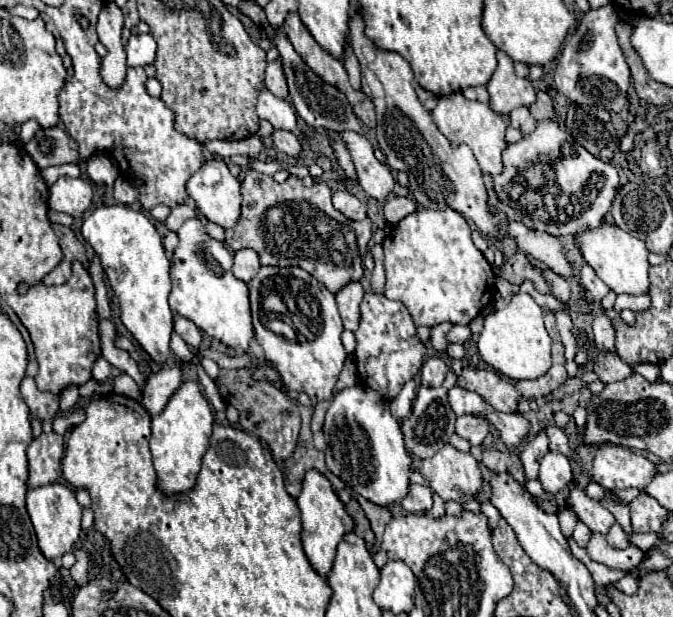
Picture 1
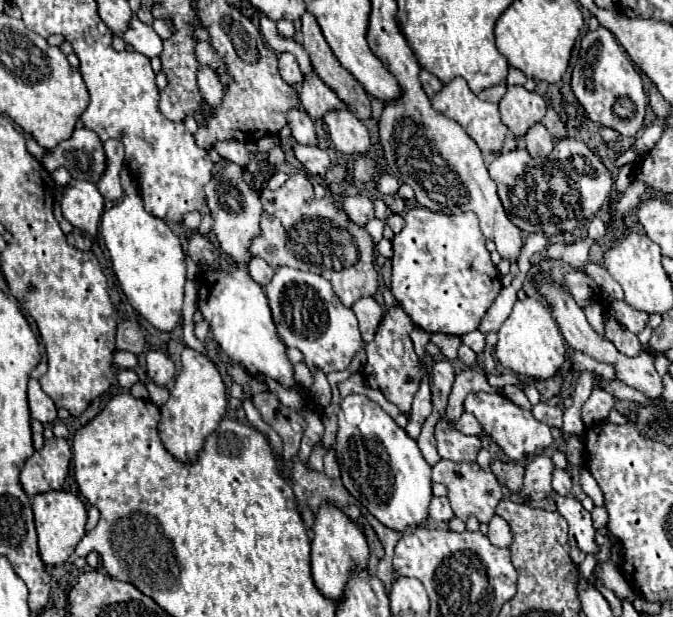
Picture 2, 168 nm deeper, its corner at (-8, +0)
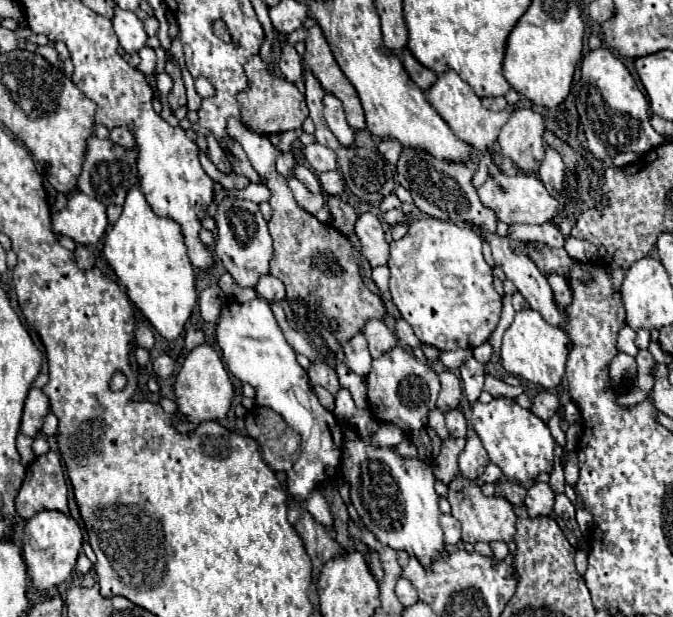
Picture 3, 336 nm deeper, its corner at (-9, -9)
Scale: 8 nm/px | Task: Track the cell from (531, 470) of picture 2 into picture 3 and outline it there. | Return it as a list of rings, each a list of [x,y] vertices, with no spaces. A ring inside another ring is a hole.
[[[534,483],[526,495],[526,509],[530,517],[552,515],[554,509],[554,493],[548,483]]]

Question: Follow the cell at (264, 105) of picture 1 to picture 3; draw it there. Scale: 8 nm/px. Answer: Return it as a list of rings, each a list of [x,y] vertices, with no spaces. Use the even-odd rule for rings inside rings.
[[[312,143],[304,149],[304,155],[308,159],[308,163],[312,165],[312,171],[316,173],[322,173],[322,171],[336,171],[336,153],[330,151],[328,147],[324,145],[318,145],[318,143]]]

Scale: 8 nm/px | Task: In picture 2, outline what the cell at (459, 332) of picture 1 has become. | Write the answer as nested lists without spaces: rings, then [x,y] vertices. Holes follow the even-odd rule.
[[[473,330],[473,332],[467,332],[467,334],[463,334],[461,336],[461,342],[463,344],[467,344],[473,352],[483,352],[483,348],[485,348],[485,336],[479,332],[479,330]]]

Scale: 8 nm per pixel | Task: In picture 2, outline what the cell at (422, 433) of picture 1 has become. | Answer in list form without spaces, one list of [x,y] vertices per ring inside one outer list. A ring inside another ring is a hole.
[[[445,414],[435,424],[435,442],[439,456],[453,462],[473,462],[481,450],[479,436],[465,436]]]

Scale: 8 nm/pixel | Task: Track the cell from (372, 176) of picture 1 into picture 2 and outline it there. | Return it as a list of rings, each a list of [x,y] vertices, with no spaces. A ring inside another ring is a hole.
[[[337,110],[329,112],[325,116],[325,122],[329,126],[329,138],[333,138],[335,150],[343,154],[367,154],[371,146],[369,132],[365,124],[355,118],[349,110]]]

